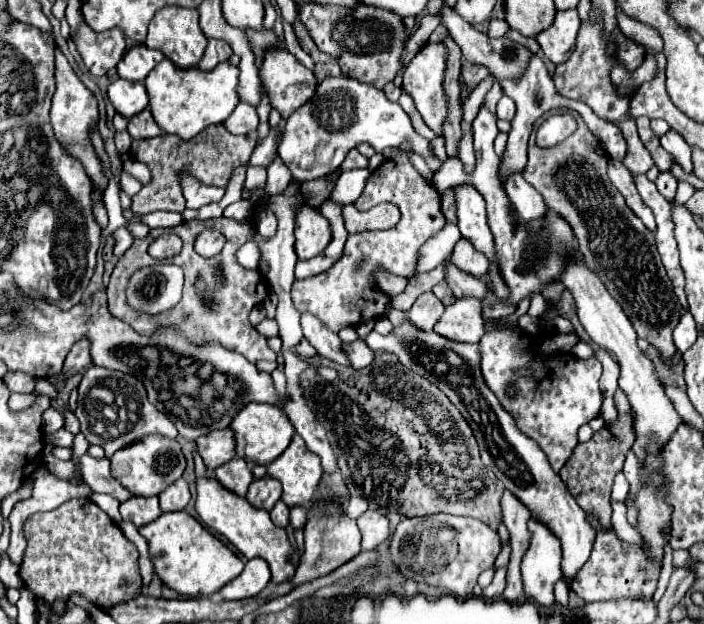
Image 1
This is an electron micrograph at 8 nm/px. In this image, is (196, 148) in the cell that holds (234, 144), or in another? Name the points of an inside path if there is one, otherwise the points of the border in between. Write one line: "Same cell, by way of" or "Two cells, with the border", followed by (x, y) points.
Same cell, by way of (215, 144)

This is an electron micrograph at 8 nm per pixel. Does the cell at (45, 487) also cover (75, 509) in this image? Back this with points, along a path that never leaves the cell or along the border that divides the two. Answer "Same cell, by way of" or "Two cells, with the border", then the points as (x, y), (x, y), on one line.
Two cells, with the border (20, 565), (27, 548), (24, 524), (32, 514), (39, 511), (55, 510), (64, 502), (73, 499), (89, 500)

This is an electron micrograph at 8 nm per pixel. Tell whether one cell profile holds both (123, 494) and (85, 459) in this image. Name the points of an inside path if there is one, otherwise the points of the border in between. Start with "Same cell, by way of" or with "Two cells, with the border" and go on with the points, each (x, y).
Same cell, by way of (91, 473)

